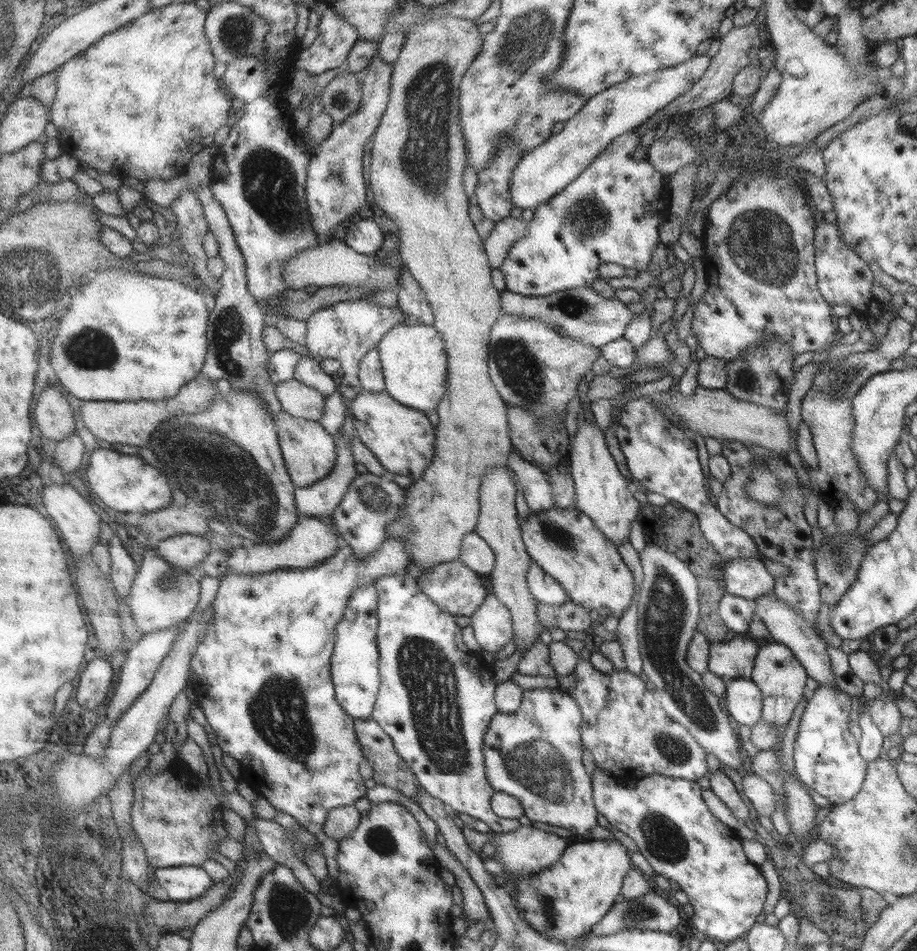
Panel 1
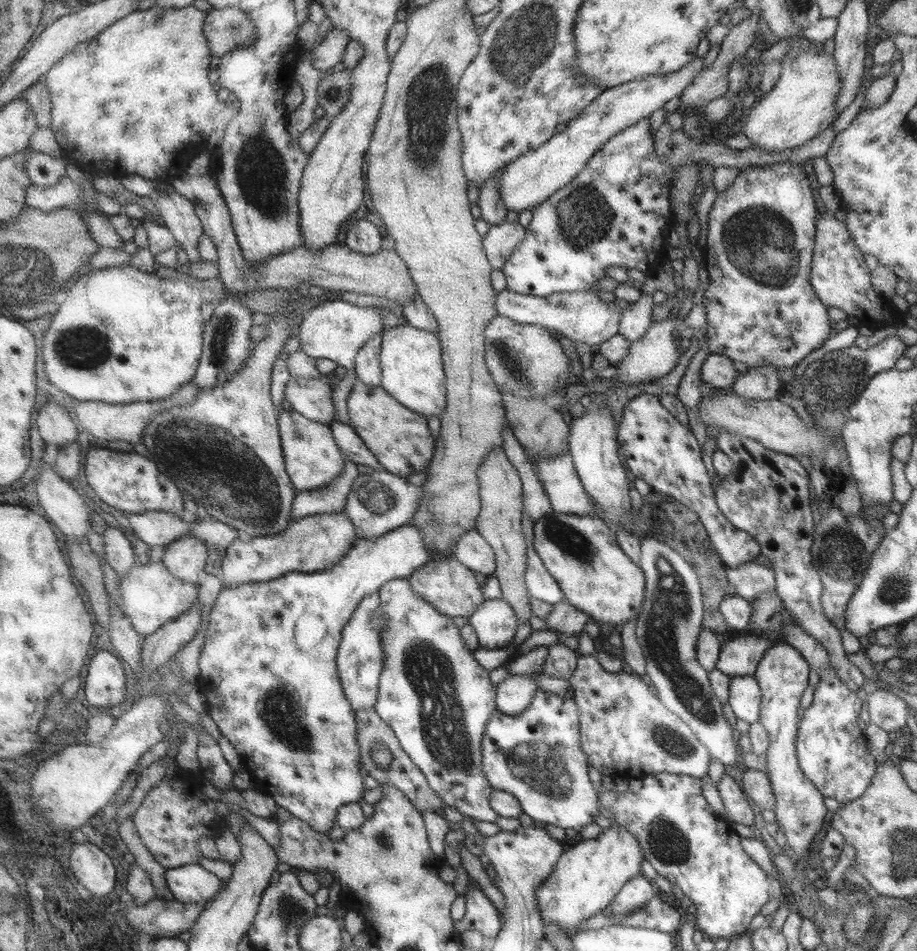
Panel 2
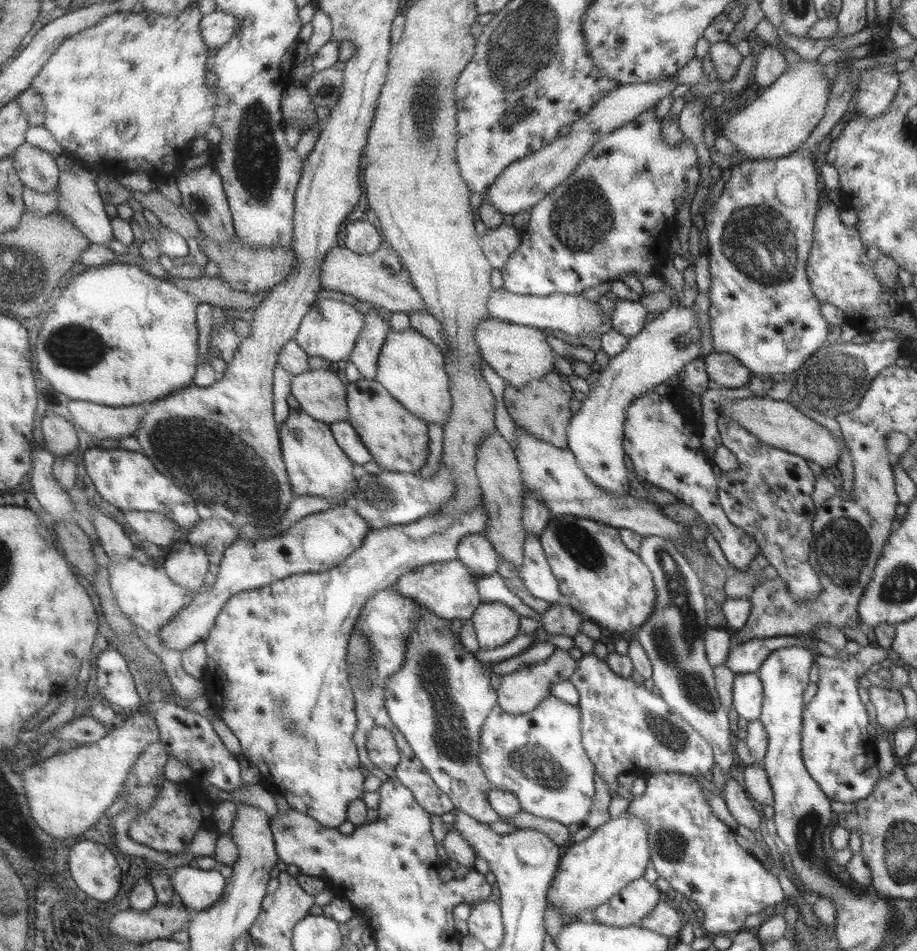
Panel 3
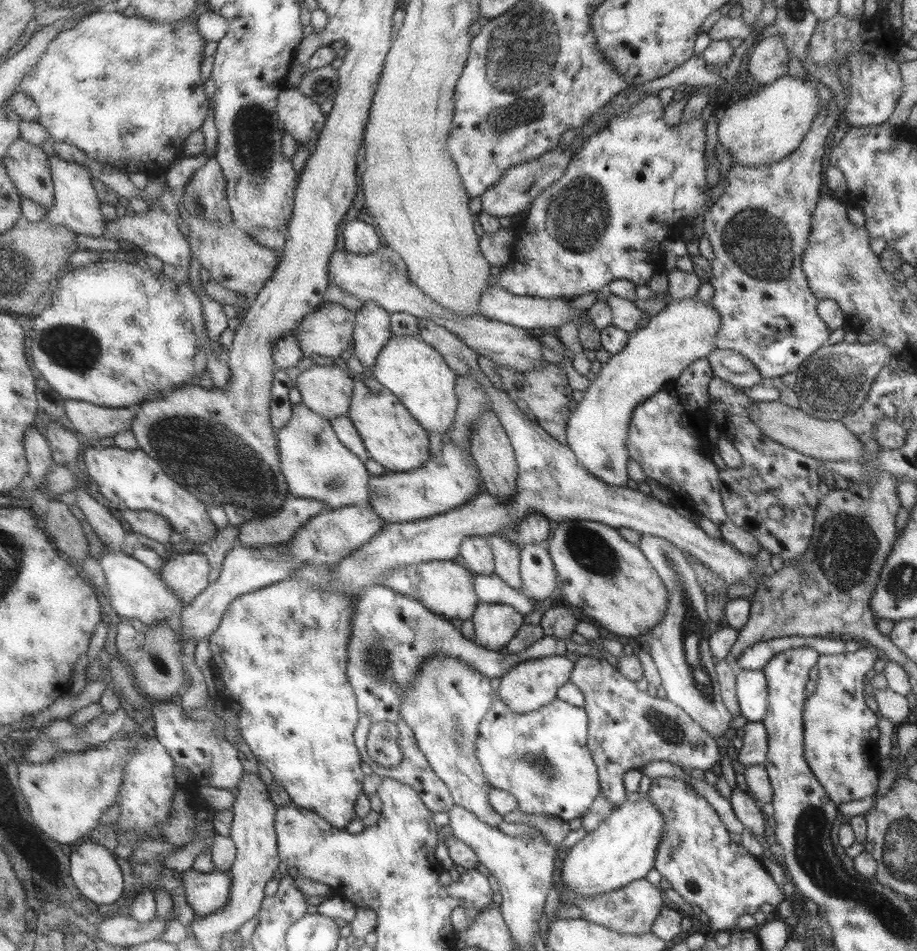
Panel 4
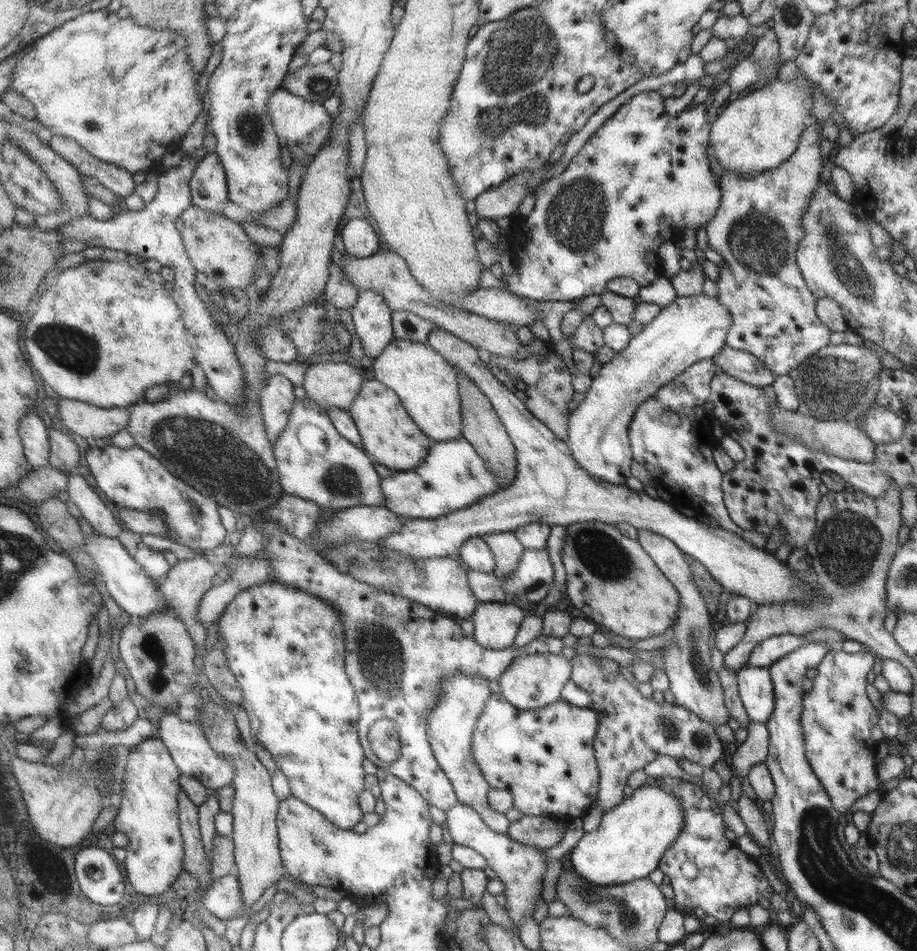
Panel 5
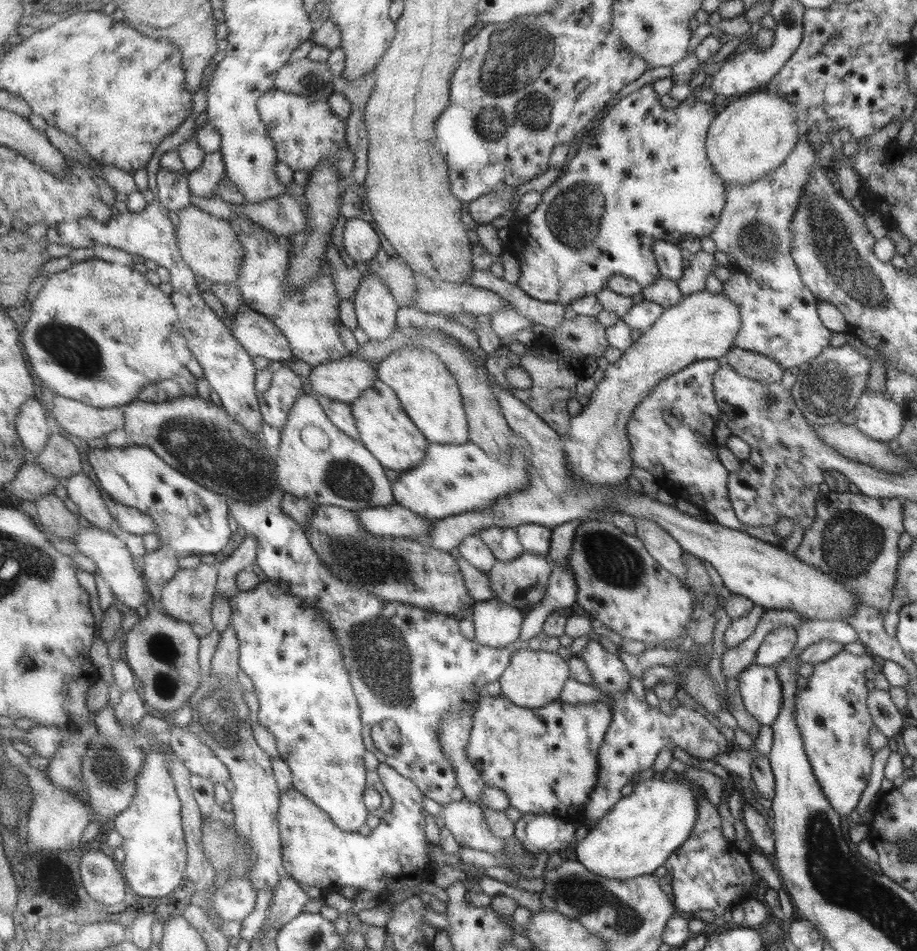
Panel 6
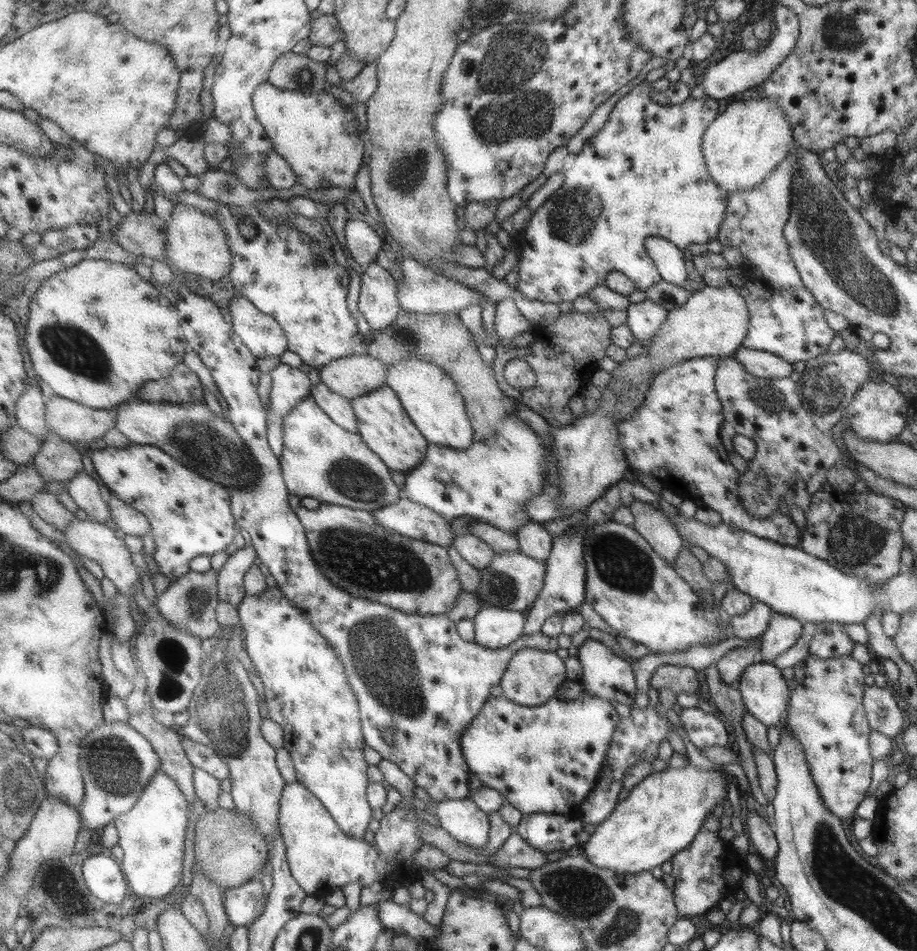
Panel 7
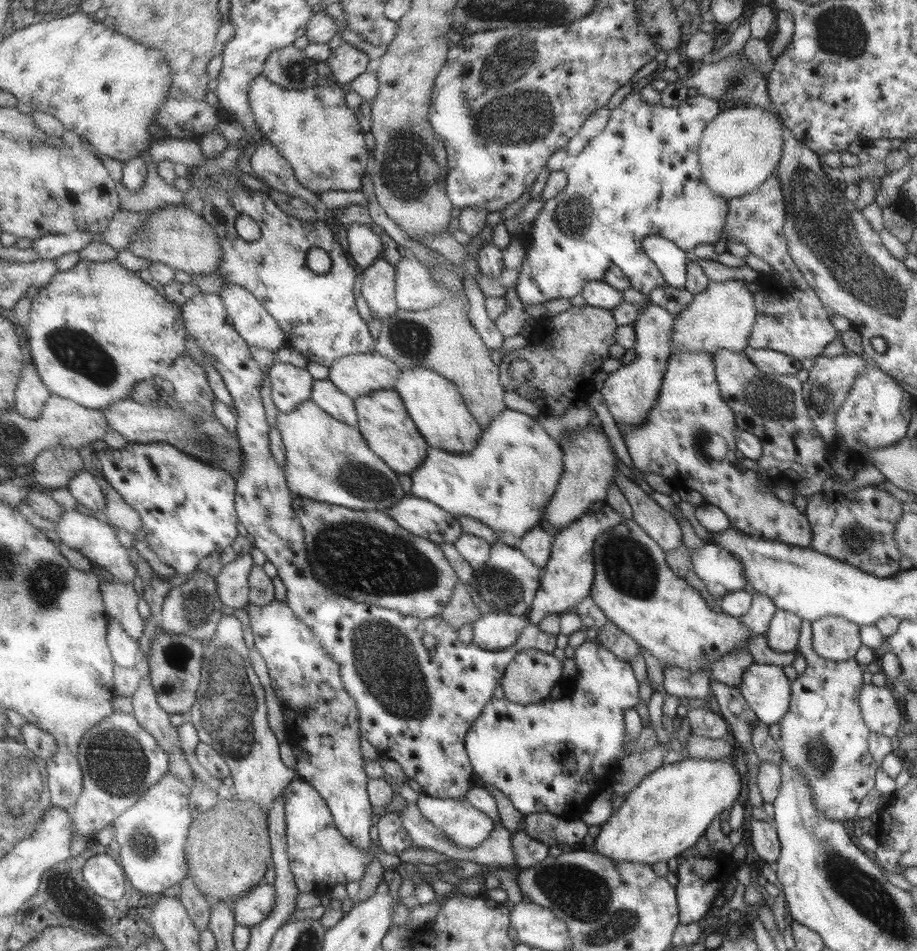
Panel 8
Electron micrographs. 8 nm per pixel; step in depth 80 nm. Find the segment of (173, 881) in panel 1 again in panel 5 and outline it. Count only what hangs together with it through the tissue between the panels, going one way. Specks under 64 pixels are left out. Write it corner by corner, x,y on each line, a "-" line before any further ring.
234,872
215,880
209,888
197,888
201,894
201,906
221,920
241,916
243,903
239,883

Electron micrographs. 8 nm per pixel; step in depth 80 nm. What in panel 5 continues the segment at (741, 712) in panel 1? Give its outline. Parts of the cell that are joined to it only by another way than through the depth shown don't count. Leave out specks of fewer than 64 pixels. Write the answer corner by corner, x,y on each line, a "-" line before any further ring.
743,666
736,670
738,695
751,721
765,724
772,713
773,691
768,667

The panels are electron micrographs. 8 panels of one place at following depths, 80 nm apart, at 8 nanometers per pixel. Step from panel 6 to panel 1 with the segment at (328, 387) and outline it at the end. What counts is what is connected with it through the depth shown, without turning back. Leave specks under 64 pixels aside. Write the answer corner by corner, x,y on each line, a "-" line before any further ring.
292,379
279,382
274,386
274,391
282,412
305,421
317,421
321,418
325,398
316,390

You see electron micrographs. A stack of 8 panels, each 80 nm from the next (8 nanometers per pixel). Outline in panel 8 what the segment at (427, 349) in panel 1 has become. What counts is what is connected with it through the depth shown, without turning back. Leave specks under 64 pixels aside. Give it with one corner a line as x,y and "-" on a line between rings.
409,366
399,371
393,389
403,401
407,415
427,446
463,454
468,453
476,445
476,439
479,438
482,430
469,415
469,410
465,407
456,386
447,378
423,366

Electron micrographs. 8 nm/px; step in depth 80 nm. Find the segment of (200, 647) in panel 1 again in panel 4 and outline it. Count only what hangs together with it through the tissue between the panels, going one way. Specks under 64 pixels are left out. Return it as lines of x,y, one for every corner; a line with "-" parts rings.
426,318
417,319
417,324
419,328
419,337
429,344
437,353
440,354
443,361
447,364
447,367
453,371
456,376
465,376
465,378
471,378
473,382
481,386
481,389
485,391
485,396
489,401
489,408
498,418
499,422
504,428
505,434
508,436
510,445
514,450
514,457
517,466
517,479
515,482
515,491
512,494
510,500
504,500
504,498
493,498
490,494
482,491
476,494
471,501
467,501
467,504
463,506
457,506
453,510
447,510
443,514
436,514
427,518
420,518
417,520
409,520
407,522
392,522
385,523
381,525
379,532
376,532
365,544
362,544
358,549
355,549
350,553
349,556
341,559
333,567
332,574
336,576
338,583
336,585
329,585
328,587
320,587
319,585
310,585
307,581
303,579
296,579
293,577
287,577
283,580
271,583
269,586
263,586
257,590
249,591
245,594
240,594
236,596
227,607
227,610
222,614
220,621
218,622
217,628
209,635
209,652
211,652
211,660
208,664
211,673
215,677
220,678
224,684
224,691
222,696
217,696
216,698
221,700
223,705
229,710
235,712
237,716
237,726
239,727
239,734
243,739
243,742
247,744
249,750
255,760
259,764
263,764
269,772
271,772
271,778
280,784
282,789
288,794
290,802
299,808
307,811
312,811
319,817
324,818
324,820
337,829
345,829
347,824
355,818
355,811
353,807
357,796
362,793
361,782
363,782
363,777
365,776
359,767
361,764
360,754
354,745
354,728
356,727
358,721
358,712
356,707
356,698
353,694
351,685
349,684
348,678
345,674
346,672
346,662
347,662
347,643
349,642
349,637
352,629
352,616
353,616
353,605
354,605
354,594
363,588
364,586
375,586
382,579
388,579
388,583
395,577
395,572
397,566
402,564
417,564
421,562
429,562
436,560
456,560
458,559
457,550
460,547
461,541
465,537
483,537
495,534
498,530
508,527
509,525
517,526
518,522
525,516
525,513
529,511
537,511
541,513
551,524
556,522
561,522
562,520
577,519
578,521
595,521
605,524
605,526
610,526
611,528
629,528
632,531
641,534
649,534
651,536
658,537
659,539
665,539
671,542
673,546
676,546
679,550
685,552
685,554
692,554
697,557
707,568
711,569
718,577
721,577
727,584
732,583
743,583
746,584
749,578
750,570
754,567
755,559
754,556
745,556
740,552
737,552
728,542
725,542
721,537
717,539
711,539
705,535
705,532
693,521
693,519
683,518
680,514
675,512
675,509
661,503
659,500
652,497
650,494
645,495
638,490
629,490
627,487
615,487
608,486
607,484
601,482
601,480
594,478
587,470
583,469
581,465
577,462
574,457
574,452
566,445
559,444
554,438
551,438
540,426
537,426
533,422
529,421
517,407
515,403
509,399
507,392
500,388
501,391
492,387
488,379
481,373
481,368
478,364
478,356
475,351
468,348
459,338
451,334
449,330
445,330
444,326
434,323
432,320

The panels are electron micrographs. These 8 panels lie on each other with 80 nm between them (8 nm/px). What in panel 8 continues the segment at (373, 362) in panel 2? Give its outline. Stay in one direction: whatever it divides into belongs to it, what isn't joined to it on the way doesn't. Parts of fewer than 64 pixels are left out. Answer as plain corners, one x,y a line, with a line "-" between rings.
383,257
366,266
361,275
360,294
372,316
381,322
398,310
394,299
395,269

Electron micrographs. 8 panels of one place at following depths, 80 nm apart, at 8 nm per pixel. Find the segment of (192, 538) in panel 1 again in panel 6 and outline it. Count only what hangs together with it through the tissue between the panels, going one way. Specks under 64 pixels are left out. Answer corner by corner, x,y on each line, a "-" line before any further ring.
199,563
192,568
178,568
174,575
161,586
159,602
164,613
178,621
187,623
192,628
192,633
200,639
213,630
210,609
211,601
215,596
217,582
216,565

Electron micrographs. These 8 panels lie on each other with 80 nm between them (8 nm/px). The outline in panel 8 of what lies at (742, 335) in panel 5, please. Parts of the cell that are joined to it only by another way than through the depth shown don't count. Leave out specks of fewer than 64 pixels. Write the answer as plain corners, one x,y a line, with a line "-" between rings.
773,171
772,175
765,179
763,184
760,184
754,191
729,199
727,204
728,211
722,228
722,237
731,242
744,244
749,254
754,254
767,262
771,269
769,274
763,273
763,286
767,288
759,289
753,294
756,317
747,340
747,347
776,351
797,360
820,356
825,346
835,340
838,332
833,328
829,316
827,316
827,311
817,298
815,291
809,288
806,280
789,256
782,231
785,220
785,203
780,189
778,174

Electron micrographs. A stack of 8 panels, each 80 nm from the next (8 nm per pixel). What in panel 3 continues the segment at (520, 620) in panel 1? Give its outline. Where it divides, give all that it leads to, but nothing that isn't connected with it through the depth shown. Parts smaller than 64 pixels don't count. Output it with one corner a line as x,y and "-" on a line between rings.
494,430
478,446
474,467
481,490
481,504
485,509
486,516
486,525
482,530
483,535
498,554
498,558
520,572
522,569
522,548
526,535
521,522
524,491
514,451

